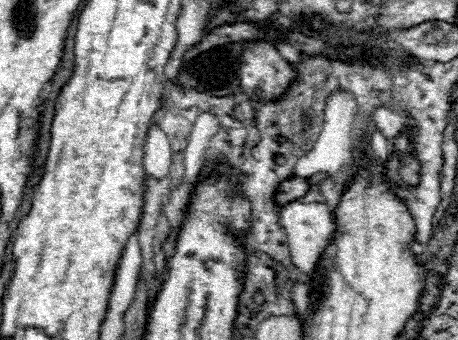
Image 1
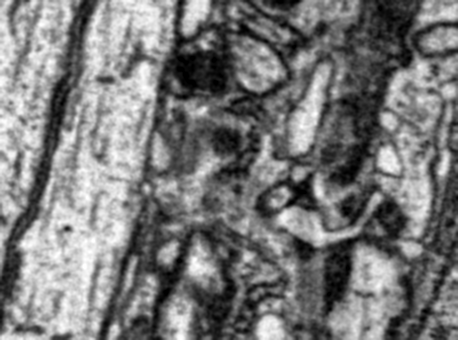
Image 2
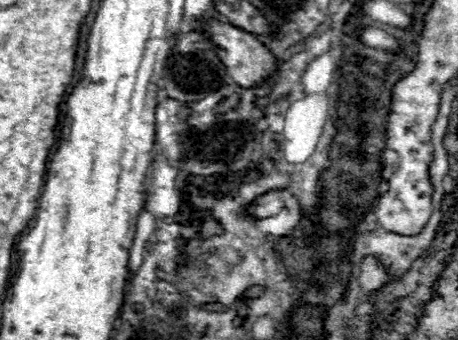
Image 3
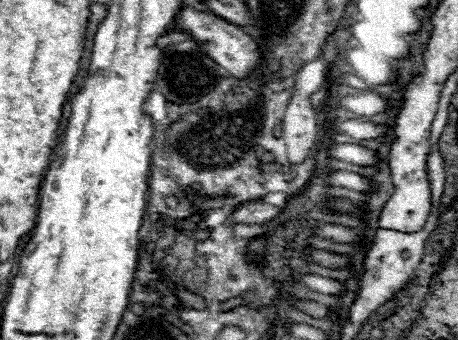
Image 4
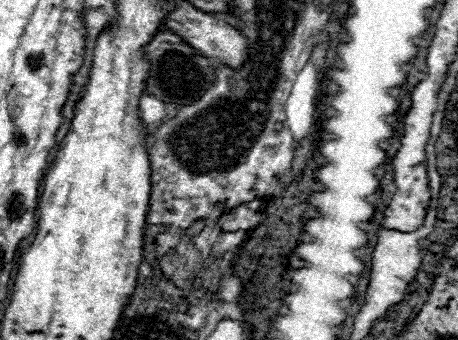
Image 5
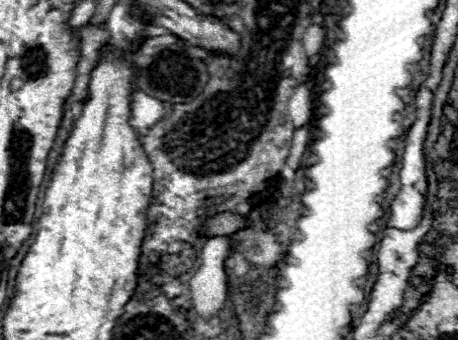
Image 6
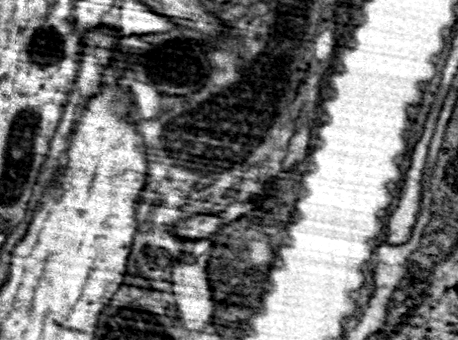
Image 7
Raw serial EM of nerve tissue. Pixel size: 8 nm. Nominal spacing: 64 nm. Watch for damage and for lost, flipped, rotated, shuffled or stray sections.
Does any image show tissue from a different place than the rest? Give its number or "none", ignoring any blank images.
none

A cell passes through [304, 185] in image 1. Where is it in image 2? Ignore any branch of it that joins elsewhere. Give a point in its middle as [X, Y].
[280, 196]

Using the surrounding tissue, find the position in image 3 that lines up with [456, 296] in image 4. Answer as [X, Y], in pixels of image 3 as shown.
[456, 296]

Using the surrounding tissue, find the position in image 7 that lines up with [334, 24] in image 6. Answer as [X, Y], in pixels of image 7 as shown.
[347, 34]

